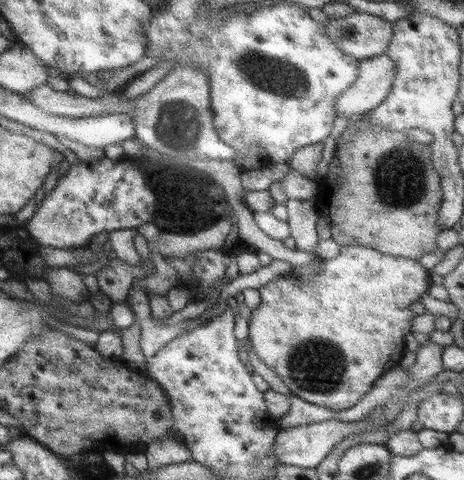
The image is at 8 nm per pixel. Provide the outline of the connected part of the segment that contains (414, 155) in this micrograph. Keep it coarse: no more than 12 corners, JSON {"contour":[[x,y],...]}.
{"contour":[[351,118],[318,198],[332,238],[416,261],[443,201],[430,145]]}

